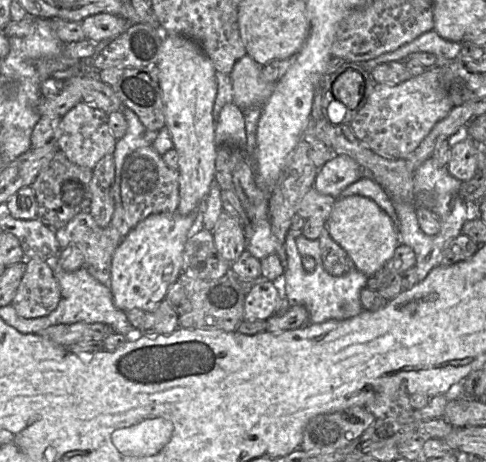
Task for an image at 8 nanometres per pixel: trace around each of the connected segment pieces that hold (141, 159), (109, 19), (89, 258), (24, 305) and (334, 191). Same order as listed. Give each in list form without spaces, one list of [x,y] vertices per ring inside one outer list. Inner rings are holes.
[[[153,146],[129,154],[121,172],[121,203],[129,215],[130,227],[151,214],[176,212],[179,203],[179,172],[169,168]]]
[[[108,13],[89,15],[81,22],[85,38],[95,43],[106,43],[126,31],[129,24],[120,16]]]
[[[84,211],[55,230],[61,249],[76,244],[84,254],[84,267],[100,283],[109,286],[113,254],[123,239],[111,225],[101,228],[93,216]]]
[[[26,259],[26,269],[11,302],[22,318],[39,318],[54,311],[61,299],[59,283],[46,260]]]
[[[336,154],[318,169],[313,188],[321,194],[337,198],[345,188],[364,174],[365,170],[356,160]]]

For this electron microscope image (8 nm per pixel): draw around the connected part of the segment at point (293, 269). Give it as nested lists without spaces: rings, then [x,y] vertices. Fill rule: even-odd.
[[[287,233],[285,238],[285,253],[287,256],[287,265],[284,268],[284,296],[291,305],[304,306],[308,311],[308,323],[318,324],[328,320],[345,320],[357,316],[364,309],[360,300],[360,292],[367,286],[368,276],[354,268],[343,276],[333,276],[323,267],[319,240],[310,240],[300,235],[296,238]],[[302,256],[311,256],[315,260],[315,268],[311,272],[304,270],[302,265]]]

